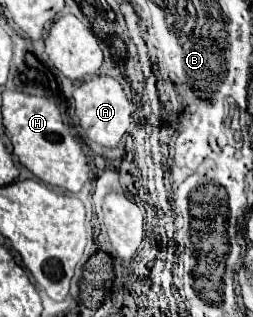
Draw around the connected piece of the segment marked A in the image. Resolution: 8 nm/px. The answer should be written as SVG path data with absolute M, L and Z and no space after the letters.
M97 76L97 78L77 86L73 92L73 98L75 98L75 106L77 106L75 114L79 118L79 124L85 130L85 134L91 134L89 140L99 146L105 146L105 148L119 146L121 138L127 134L127 128L133 120L133 104L125 96L121 84L109 76Z

